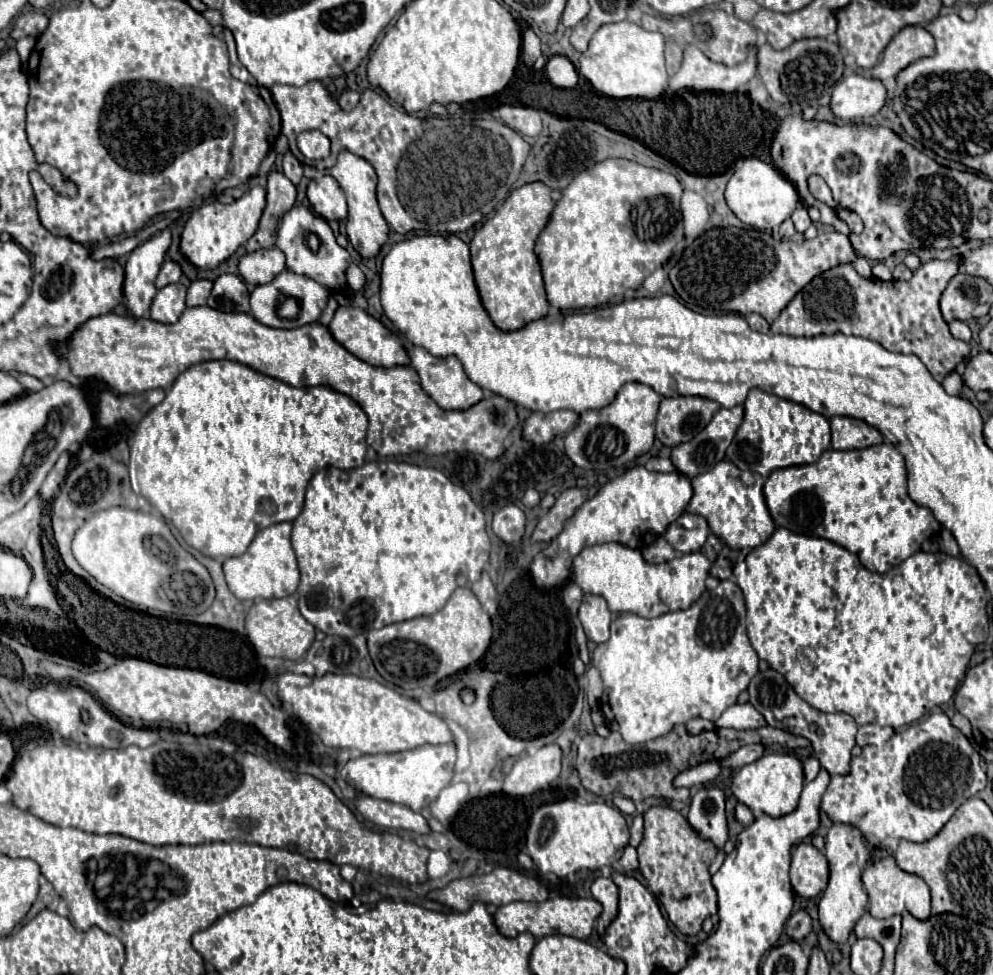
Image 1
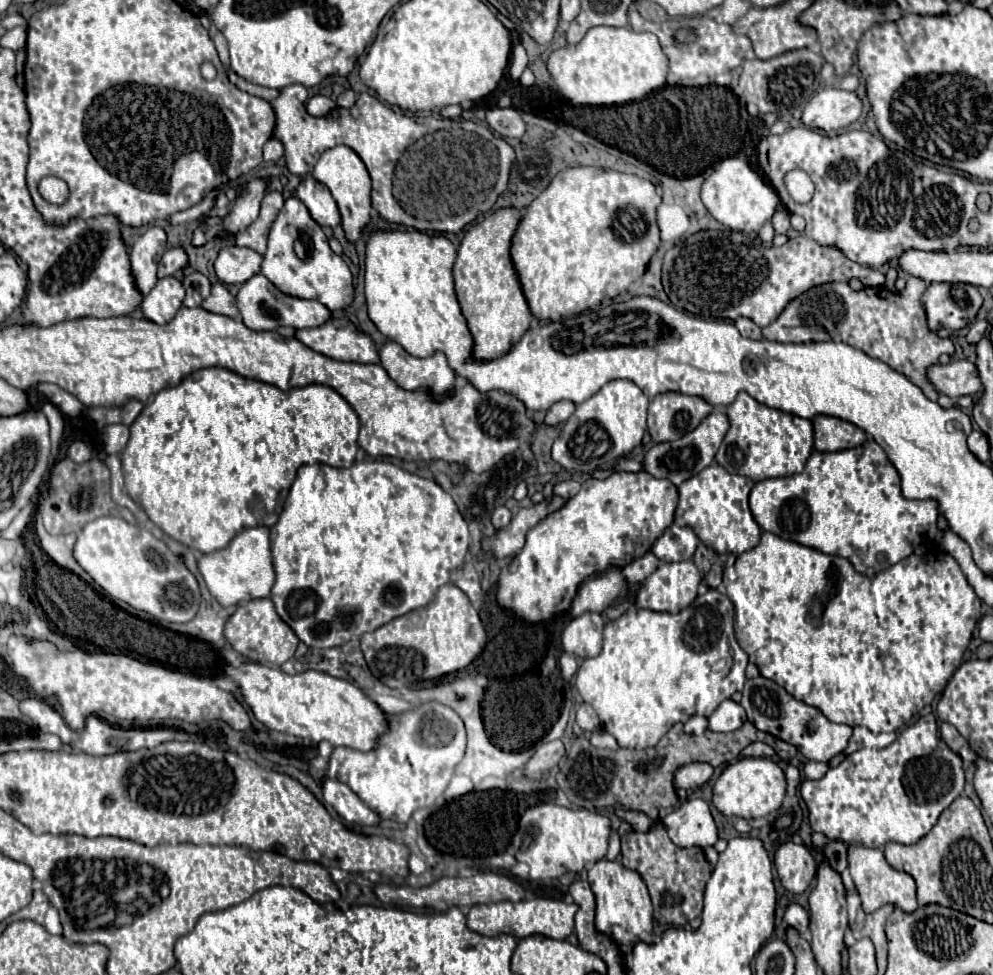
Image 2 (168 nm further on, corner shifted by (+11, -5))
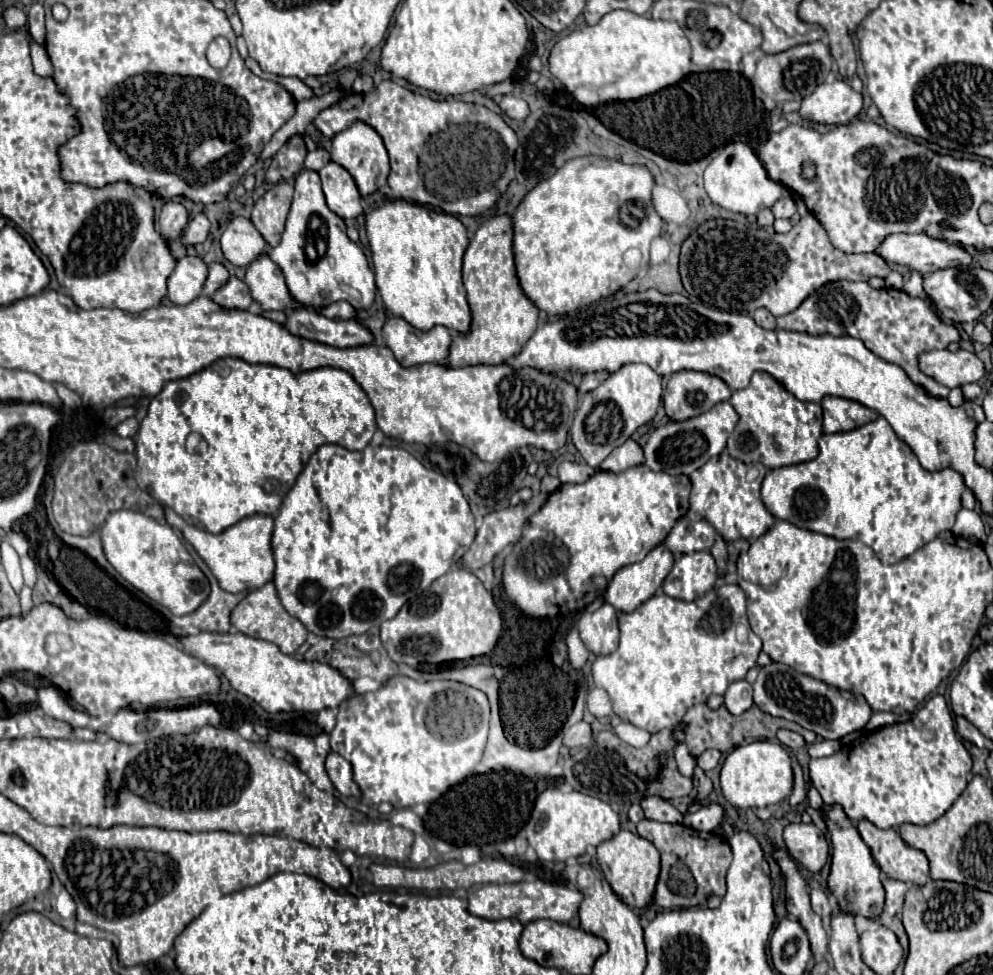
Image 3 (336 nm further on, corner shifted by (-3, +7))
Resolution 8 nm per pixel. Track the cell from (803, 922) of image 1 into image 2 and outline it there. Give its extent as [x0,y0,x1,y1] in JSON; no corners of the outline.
[784,904,808,934]

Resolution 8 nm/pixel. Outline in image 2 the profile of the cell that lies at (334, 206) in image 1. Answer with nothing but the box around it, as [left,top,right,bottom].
[296,176,340,226]

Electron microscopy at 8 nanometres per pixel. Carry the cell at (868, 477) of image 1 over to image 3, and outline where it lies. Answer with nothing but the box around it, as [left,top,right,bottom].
[762,416,966,564]

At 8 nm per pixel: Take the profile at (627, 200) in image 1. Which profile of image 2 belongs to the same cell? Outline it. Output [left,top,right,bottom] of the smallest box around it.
[512,166,662,320]

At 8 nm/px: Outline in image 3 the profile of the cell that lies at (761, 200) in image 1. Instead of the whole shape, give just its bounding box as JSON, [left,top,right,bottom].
[704,142,782,216]

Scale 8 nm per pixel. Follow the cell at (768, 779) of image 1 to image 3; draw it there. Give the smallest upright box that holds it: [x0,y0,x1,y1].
[720,740,792,808]

